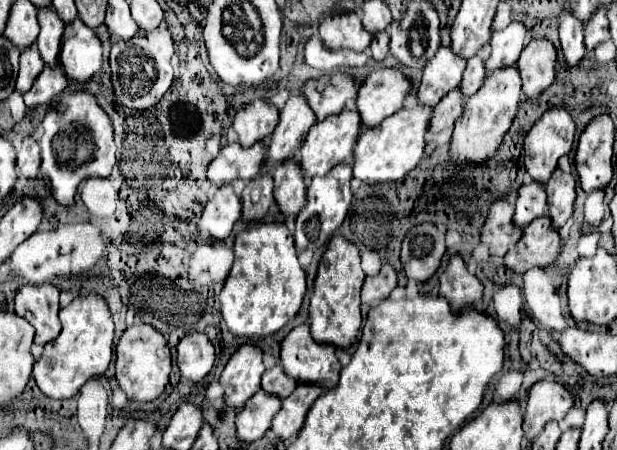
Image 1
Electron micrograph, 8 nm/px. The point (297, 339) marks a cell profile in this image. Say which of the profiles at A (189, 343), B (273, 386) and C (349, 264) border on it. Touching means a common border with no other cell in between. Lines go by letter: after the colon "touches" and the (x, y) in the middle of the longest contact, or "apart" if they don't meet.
A: apart
B: touches (287, 375)
C: touches (316, 340)

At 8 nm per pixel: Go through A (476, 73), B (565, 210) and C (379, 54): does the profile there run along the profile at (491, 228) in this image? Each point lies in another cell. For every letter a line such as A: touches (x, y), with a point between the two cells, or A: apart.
A: apart
B: apart
C: apart

